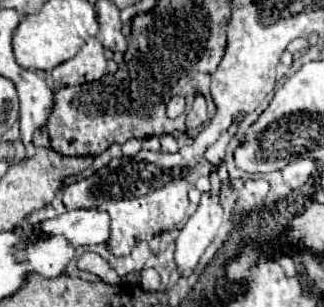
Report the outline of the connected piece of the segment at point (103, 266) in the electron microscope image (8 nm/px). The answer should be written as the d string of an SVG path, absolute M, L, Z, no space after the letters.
M85 252L79 262L77 262L79 270L89 270L93 274L97 274L105 284L111 284L111 286L117 286L121 284L121 278L117 276L117 272L107 264L107 260L103 260L101 256L93 256L91 252Z

